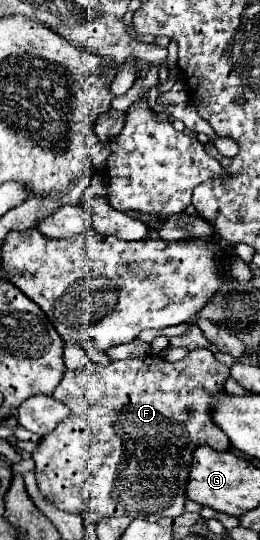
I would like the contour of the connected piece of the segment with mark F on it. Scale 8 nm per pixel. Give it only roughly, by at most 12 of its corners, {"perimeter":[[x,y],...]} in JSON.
{"perimeter":[[209,348],[67,370],[31,454],[91,524],[185,512],[197,446],[231,444]]}

